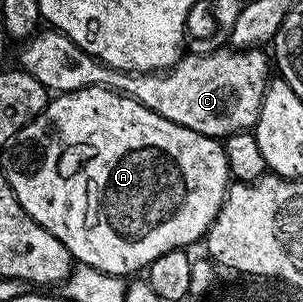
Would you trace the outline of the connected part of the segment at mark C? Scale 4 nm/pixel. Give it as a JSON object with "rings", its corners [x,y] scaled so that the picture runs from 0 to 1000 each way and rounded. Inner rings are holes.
{"rings":[[[129,103],[96,126],[69,152],[73,179],[56,202],[76,235],[116,255],[158,301],[234,308],[307,281],[386,295],[393,308],[515,368],[515,381],[541,381],[541,394],[594,407],[594,421],[723,460],[835,430],[851,407],[865,331],[898,255],[894,205],[884,189],[878,205],[861,159],[805,166],[743,156],[710,175],[617,172],[587,192],[564,228],[528,242],[399,242],[393,228],[363,228],[251,156],[251,142],[208,109],[162,106]]]}

